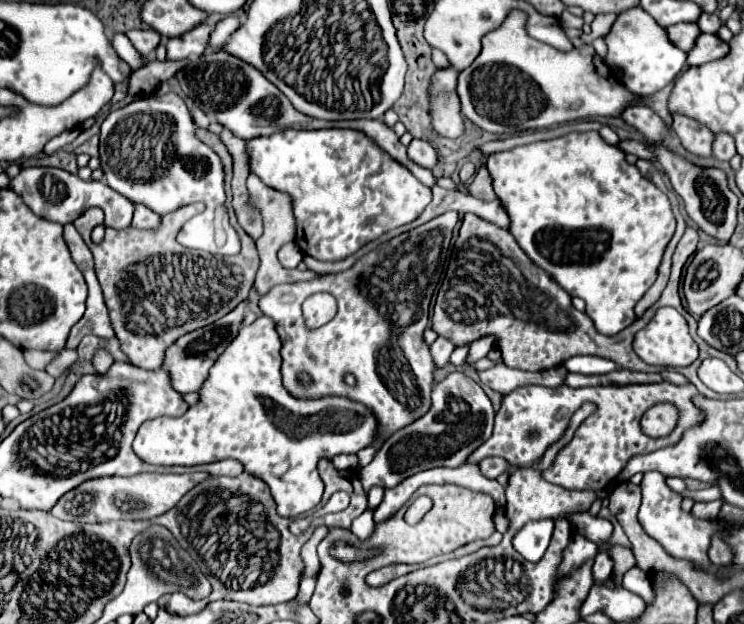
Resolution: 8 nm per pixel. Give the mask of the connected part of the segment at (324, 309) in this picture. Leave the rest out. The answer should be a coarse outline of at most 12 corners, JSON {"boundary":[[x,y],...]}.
{"boundary":[[332,295],[306,299],[308,327],[320,327],[336,315]]}

